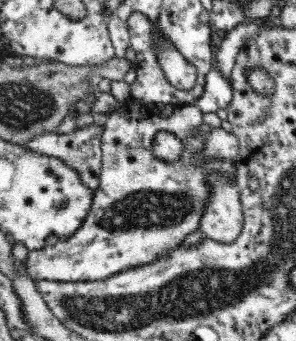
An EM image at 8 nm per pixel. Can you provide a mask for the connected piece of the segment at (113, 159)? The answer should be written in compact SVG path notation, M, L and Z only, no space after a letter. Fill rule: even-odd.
M130 97L123 103L120 103L118 107L112 110L108 114L108 120L103 126L103 134L101 137L101 153L103 154L103 161L101 162L101 173L99 176L99 184L95 188L94 200L91 206L91 211L87 216L87 219L82 226L72 235L68 240L60 241L60 239L52 238L48 239L48 244L37 251L29 252L28 258L25 260L25 271L28 276L34 280L56 280L58 282L70 282L70 281L94 281L104 280L104 278L112 276L117 272L124 272L126 269L133 269L149 265L158 259L164 258L172 251L175 251L178 247L182 246L183 242L189 234L195 233L199 230L201 216L204 214L206 205L211 197L211 180L209 176L212 173L220 173L220 177L224 177L226 181L237 184L237 163L232 158L207 158L207 156L201 156L201 152L205 147L206 140L208 140L208 134L203 134L199 130L199 126L203 123L203 112L197 107L197 105L184 105L174 108L173 113L162 118L159 115L154 115L144 104L138 104L138 99ZM161 130L171 132L175 134L183 144L183 153L181 159L175 163L163 163L158 161L154 155L152 155L152 140L156 136L157 132Z

